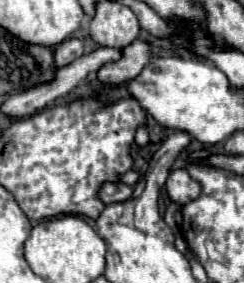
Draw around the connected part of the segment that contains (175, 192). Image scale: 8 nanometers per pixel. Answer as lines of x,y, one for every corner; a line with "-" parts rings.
173,169
167,177
167,193
173,201
187,205
189,199
197,199
201,195
201,185
191,179
191,175
185,169

